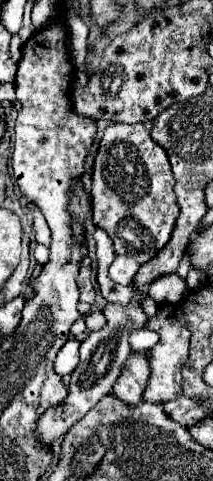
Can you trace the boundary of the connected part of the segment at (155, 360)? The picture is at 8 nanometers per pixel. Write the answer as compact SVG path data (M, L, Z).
M181 302L177 304L161 304L157 314L147 322L147 328L159 334L159 342L151 348L151 376L145 390L145 402L167 402L177 400L181 396L181 368L189 358L189 326L183 322Z

